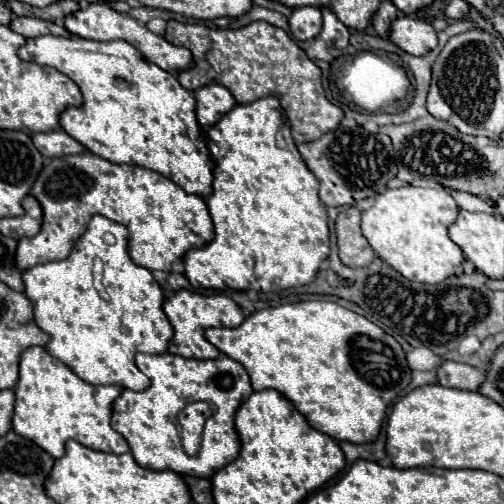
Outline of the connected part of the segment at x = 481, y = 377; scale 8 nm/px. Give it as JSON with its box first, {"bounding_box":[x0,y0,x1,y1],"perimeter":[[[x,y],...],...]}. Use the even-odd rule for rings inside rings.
{"bounding_box":[437,361,485,391],"perimeter":[[[445,361],[437,369],[437,379],[443,387],[455,387],[455,389],[467,389],[467,391],[479,391],[479,387],[485,381],[485,373],[477,367]]]}

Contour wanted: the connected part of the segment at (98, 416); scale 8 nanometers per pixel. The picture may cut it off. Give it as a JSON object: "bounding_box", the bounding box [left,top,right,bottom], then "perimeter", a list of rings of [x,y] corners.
{"bounding_box":[13,347,129,459],"perimeter":[[[29,347],[21,355],[19,365],[19,383],[15,387],[15,417],[13,417],[13,431],[33,443],[37,443],[41,449],[49,451],[55,459],[65,455],[65,441],[75,439],[81,445],[97,451],[107,453],[127,453],[129,445],[121,433],[117,433],[111,427],[111,413],[113,413],[113,401],[121,395],[119,385],[91,385],[79,379],[67,365],[63,365],[59,359],[51,357],[45,347]]]}

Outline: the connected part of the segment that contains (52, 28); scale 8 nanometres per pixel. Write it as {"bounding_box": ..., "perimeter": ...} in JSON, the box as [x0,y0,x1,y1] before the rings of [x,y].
{"bounding_box":[9,17,71,39],"perimeter":[[[13,17],[13,23],[9,25],[15,33],[21,33],[27,39],[41,37],[41,35],[59,35],[59,37],[71,37],[71,33],[61,23],[49,23],[35,17]]]}

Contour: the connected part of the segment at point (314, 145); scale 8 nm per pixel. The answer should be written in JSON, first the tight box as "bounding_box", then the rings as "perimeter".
{"bounding_box":[297,125,397,207],"perimeter":[[[341,125],[339,129],[325,133],[321,139],[297,145],[301,157],[319,179],[319,199],[327,207],[355,205],[365,197],[373,197],[387,189],[387,183],[397,175],[395,155],[391,139],[383,133],[367,133],[363,127]]]}

